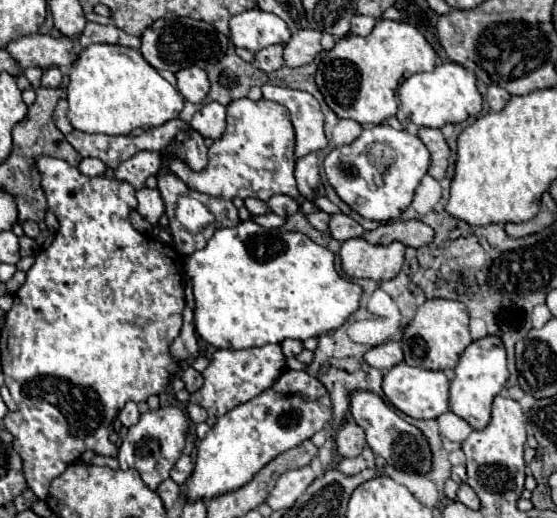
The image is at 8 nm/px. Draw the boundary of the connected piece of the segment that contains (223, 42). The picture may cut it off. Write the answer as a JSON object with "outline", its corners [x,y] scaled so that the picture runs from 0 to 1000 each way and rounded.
{"outline":[[[314,33],[314,37],[285,37],[271,52],[260,56],[253,71],[253,106],[264,122],[278,133],[300,133],[318,141],[332,129],[361,129],[375,133],[382,122],[393,122],[408,98],[408,71],[397,68],[382,48],[339,33]]]}

